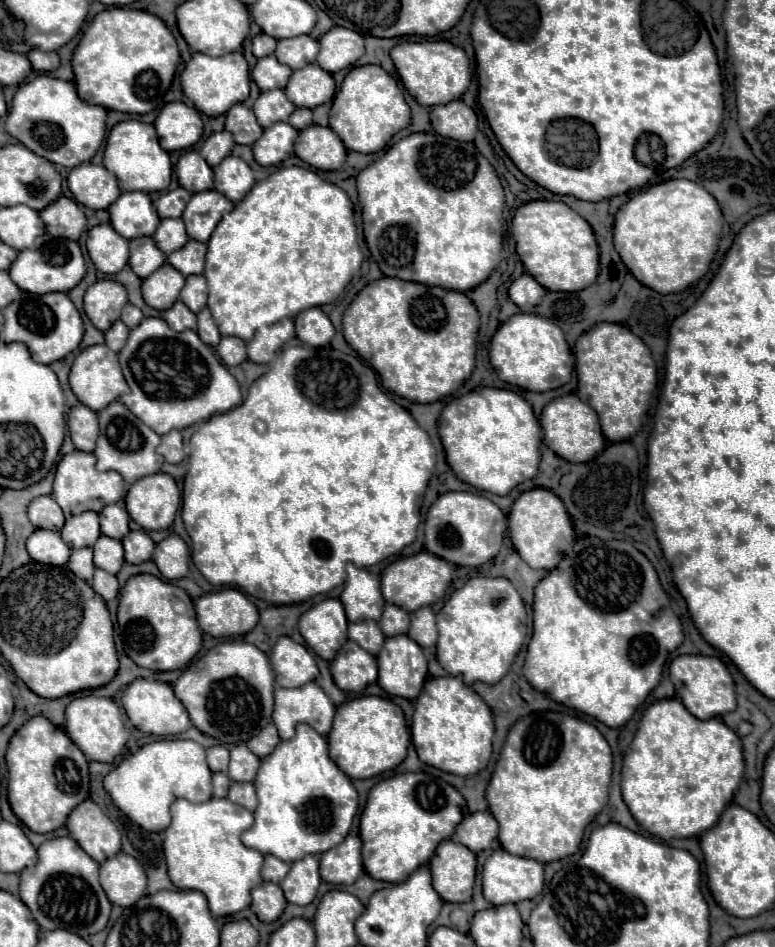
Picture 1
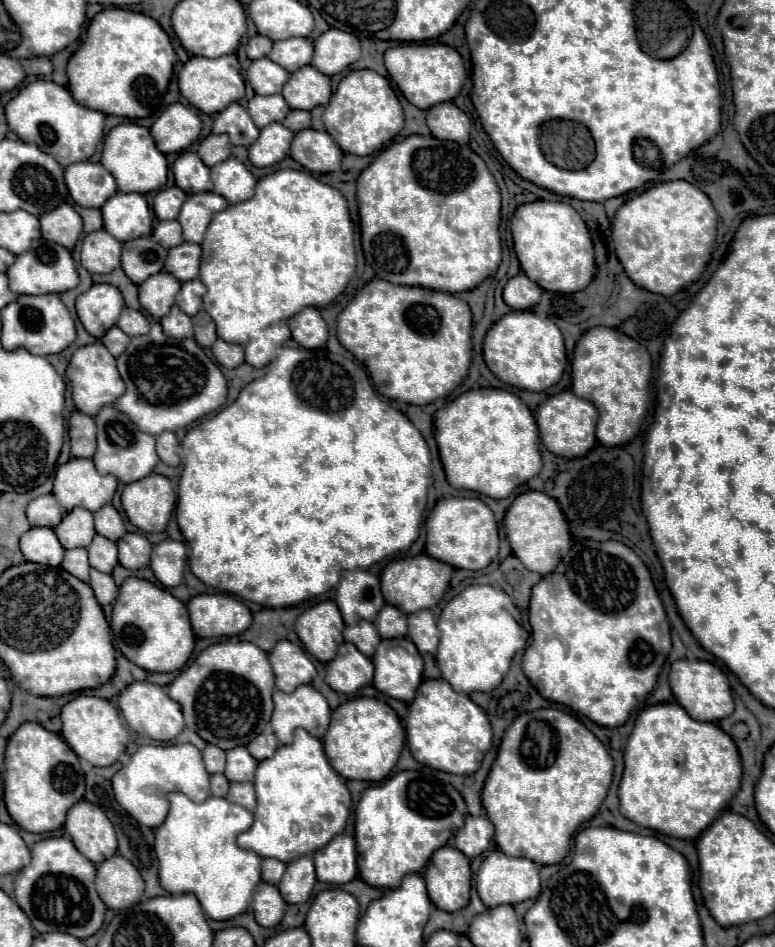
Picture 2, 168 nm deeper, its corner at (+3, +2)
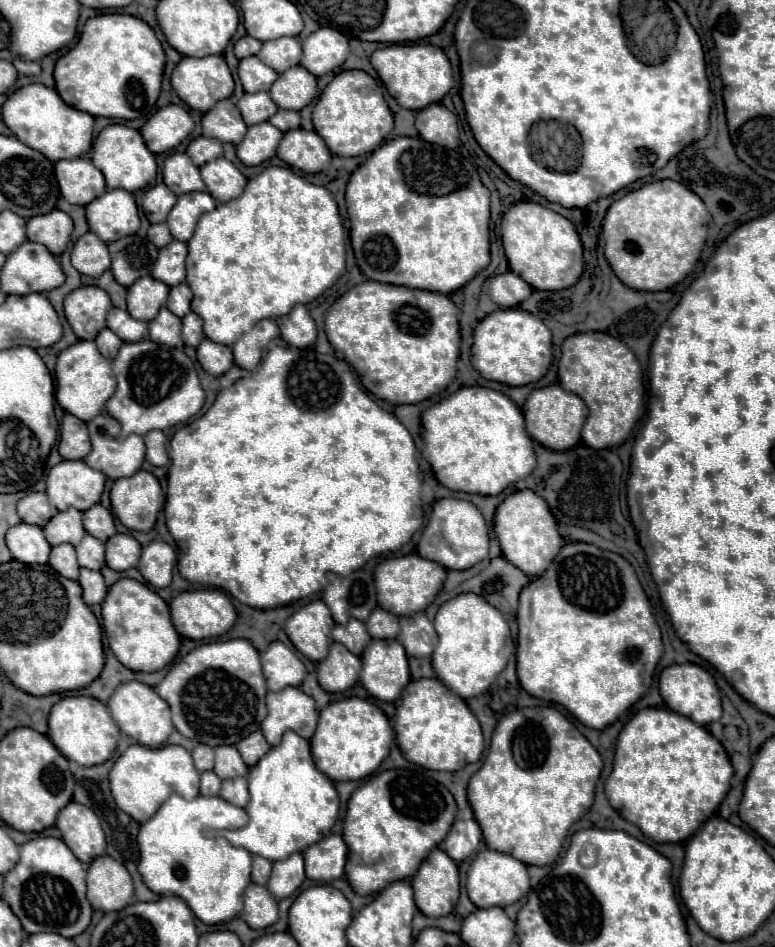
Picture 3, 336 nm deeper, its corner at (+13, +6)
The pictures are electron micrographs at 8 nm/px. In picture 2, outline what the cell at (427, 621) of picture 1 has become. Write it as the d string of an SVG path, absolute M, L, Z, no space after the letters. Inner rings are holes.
M419 610L409 616L409 634L407 634L421 654L435 654L439 644L439 630L435 618L429 610Z

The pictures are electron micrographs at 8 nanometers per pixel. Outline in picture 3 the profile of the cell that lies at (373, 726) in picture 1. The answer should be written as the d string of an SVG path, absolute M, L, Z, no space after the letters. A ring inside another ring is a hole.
M345 698L321 710L317 730L311 738L311 754L317 768L331 780L361 780L371 776L385 760L393 736L387 716L375 704L363 698Z

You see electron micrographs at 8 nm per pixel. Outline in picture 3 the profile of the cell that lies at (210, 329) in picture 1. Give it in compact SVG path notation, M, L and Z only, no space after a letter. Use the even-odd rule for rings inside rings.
M189 312L189 314L183 318L183 334L181 334L183 342L185 342L187 346L197 348L203 336L205 336L205 334L203 334L203 320L201 320L195 312Z

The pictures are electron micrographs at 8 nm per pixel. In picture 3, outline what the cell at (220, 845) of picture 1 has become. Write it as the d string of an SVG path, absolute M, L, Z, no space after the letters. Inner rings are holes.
M171 794L155 816L141 824L137 834L141 856L137 870L143 882L155 894L177 894L205 924L233 920L241 912L243 892L251 882L251 854L245 848L231 846L219 832L241 828L245 822L245 810L219 796L185 800Z

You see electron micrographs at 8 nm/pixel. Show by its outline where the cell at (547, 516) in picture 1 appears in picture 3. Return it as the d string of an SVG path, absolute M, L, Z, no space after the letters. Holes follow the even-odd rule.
M531 490L513 492L499 504L495 514L495 534L503 556L531 578L541 576L565 544L557 532L557 522L549 512L547 502Z

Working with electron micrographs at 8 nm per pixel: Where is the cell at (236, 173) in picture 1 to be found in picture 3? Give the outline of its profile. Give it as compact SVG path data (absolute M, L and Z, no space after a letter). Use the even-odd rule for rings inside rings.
M217 158L201 166L201 178L207 186L207 192L217 202L229 202L243 194L247 178L225 158Z

